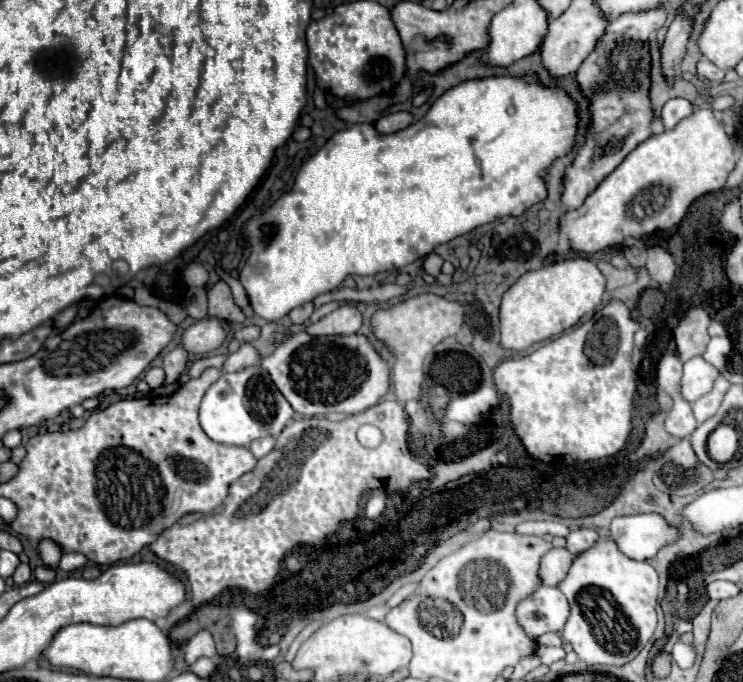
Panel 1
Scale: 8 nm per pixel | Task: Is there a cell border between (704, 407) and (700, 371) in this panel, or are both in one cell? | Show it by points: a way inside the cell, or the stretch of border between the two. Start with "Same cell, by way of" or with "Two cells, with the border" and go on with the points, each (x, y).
Two cells, with the border (692, 403), (695, 400), (698, 400), (701, 396), (708, 394), (714, 388), (715, 380), (718, 379), (719, 374)

